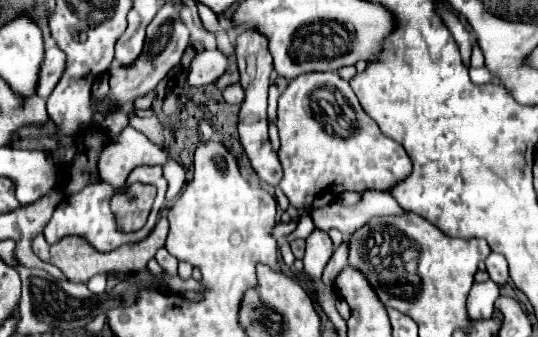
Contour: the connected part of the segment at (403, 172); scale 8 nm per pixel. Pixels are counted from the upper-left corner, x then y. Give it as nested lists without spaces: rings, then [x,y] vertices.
[[[308,72],[290,80],[288,88],[278,98],[278,132],[280,132],[280,164],[284,168],[284,176],[280,180],[280,190],[288,196],[294,208],[308,210],[294,232],[286,236],[288,242],[296,238],[306,238],[314,222],[310,218],[312,208],[320,208],[324,204],[334,202],[344,190],[390,190],[392,184],[404,180],[410,174],[410,158],[406,150],[388,136],[382,136],[380,128],[374,124],[370,116],[366,116],[354,96],[354,112],[356,112],[356,128],[350,136],[342,138],[338,134],[328,134],[324,126],[314,118],[312,112],[312,92],[320,86],[320,72]]]

